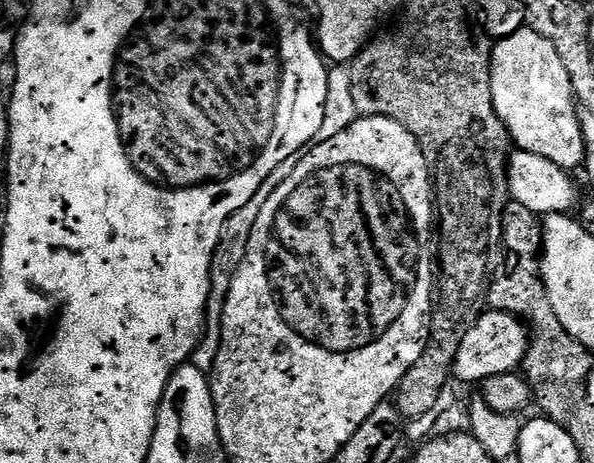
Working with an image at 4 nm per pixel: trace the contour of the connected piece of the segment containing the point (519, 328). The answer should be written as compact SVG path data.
M484 311L461 340L452 370L454 379L460 383L481 382L495 376L503 378L516 371L531 347L531 336L529 338L526 329L528 327L521 318L507 311Z

